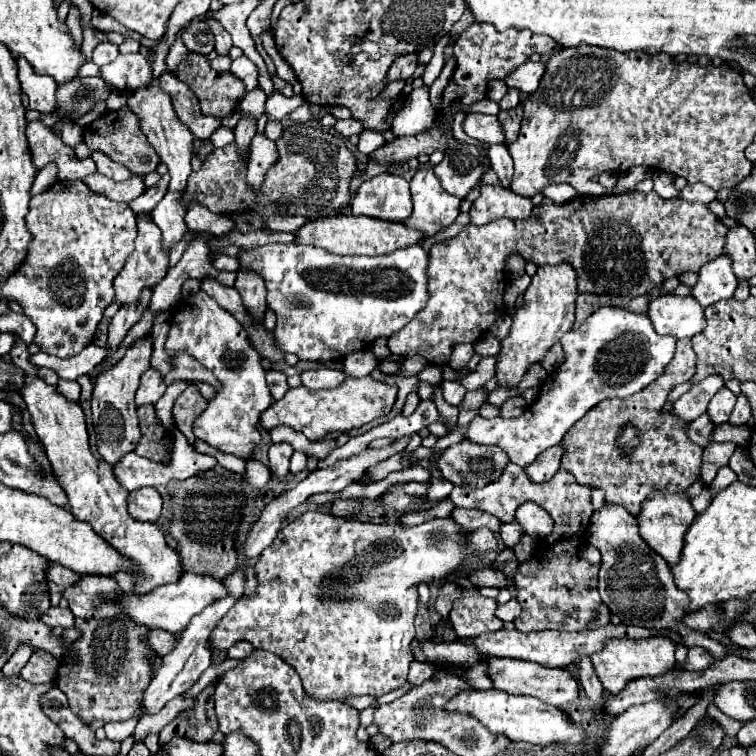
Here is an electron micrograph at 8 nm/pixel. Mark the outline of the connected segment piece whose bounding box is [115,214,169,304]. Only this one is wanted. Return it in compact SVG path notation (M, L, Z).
M139 214L137 228L139 228L139 234L135 238L135 252L127 258L127 264L123 266L123 270L115 278L115 300L119 300L121 304L135 302L143 288L153 288L155 284L159 284L159 278L163 278L169 270L169 254L163 252L163 248L159 244L161 232L159 232L157 224L153 224L149 218Z

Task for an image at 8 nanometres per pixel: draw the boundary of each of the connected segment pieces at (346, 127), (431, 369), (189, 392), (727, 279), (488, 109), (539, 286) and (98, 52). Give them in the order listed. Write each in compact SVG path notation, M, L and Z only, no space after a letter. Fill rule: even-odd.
M339 120L337 124L335 124L335 130L339 132L339 134L343 134L343 138L349 138L349 136L353 136L353 134L361 134L361 122L357 122L357 120Z
M428 364L417 376L419 381L426 381L438 385L443 381L443 375L440 367Z
M187 386L185 392L175 400L173 404L173 420L177 430L183 432L189 440L191 446L195 446L195 434L191 432L191 422L195 422L195 416L199 416L199 412L203 412L203 408L207 408L207 400L199 394L197 386Z
M719 256L717 260L705 264L697 276L699 278L691 288L691 296L699 302L699 306L707 308L719 300L733 298L737 278L731 272L731 260L727 256Z
M483 98L483 100L479 100L479 102L475 102L471 108L469 108L469 112L483 112L483 114L499 114L499 106L497 106L497 102L493 102L493 100L489 100L489 98Z
M567 264L539 266L537 274L531 278L531 284L523 294L523 304L511 316L513 324L509 334L501 340L501 352L497 354L497 366L495 366L499 386L517 388L529 366L541 362L549 352L549 348L557 344L561 336L573 328L575 298L577 298L577 282L571 266Z
M99 42L99 44L95 46L95 50L93 50L91 60L93 60L97 66L105 66L105 64L113 62L117 56L119 56L117 44L111 44L111 42Z

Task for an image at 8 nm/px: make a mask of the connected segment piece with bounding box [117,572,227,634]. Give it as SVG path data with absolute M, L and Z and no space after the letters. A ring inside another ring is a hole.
M183 572L179 582L175 584L165 584L159 586L143 596L137 592L121 592L117 596L117 604L121 606L123 614L127 614L135 624L145 626L149 630L165 630L171 634L183 632L183 628L189 624L189 620L199 614L203 608L207 608L211 602L223 598L227 594L225 586L221 580L205 574L193 574L193 572Z

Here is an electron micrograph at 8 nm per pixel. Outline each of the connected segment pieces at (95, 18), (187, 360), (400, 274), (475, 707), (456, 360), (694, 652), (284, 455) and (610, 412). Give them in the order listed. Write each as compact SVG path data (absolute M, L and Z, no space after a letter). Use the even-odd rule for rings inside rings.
M94 9L92 13L92 25L102 31L115 31L124 36L131 36L133 39L137 40L138 42L143 38L139 33L133 32L133 30L129 30L125 28L125 26L116 22L111 16L100 13L99 10Z
M179 354L171 358L171 362L173 362L173 370L165 376L167 386L171 386L171 382L175 380L185 380L185 382L207 382L215 390L219 390L219 380L215 380L215 376L189 354Z
M265 244L239 252L243 270L253 270L265 280L267 308L275 312L277 324L273 340L285 354L295 354L305 362L335 362L343 356L367 348L379 336L391 336L419 312L429 298L427 254L415 244L385 256L339 256L323 248L303 244Z
M463 690L459 694L455 694L455 698L451 698L447 702L449 712L461 712L467 716L477 718L483 726L487 726L487 730L491 734L501 734L507 736L509 740L517 740L517 742L529 742L529 744L553 744L553 742L571 742L571 744L583 744L583 728L579 724L575 724L567 712L545 704L537 698L531 696L511 696L507 692L501 690Z
M461 344L455 348L455 352L451 354L451 368L453 370L459 370L463 366L467 366L467 362L471 360L473 356L473 346L471 344Z
M689 648L685 664L675 664L675 668L681 670L705 670L713 664L713 656L703 648Z
M271 444L269 448L269 468L279 480L283 480L289 474L291 454L293 454L291 444Z
M683 338L677 342L673 360L655 382L635 396L599 402L567 432L563 438L567 452L561 468L571 472L579 484L605 490L607 504L619 504L633 516L639 514L641 502L655 490L685 492L699 478L703 450L687 438L687 422L673 414L661 414L661 408L655 408L655 400L667 400L669 390L691 380L693 372L695 352L691 338ZM629 426L637 432L629 432Z

